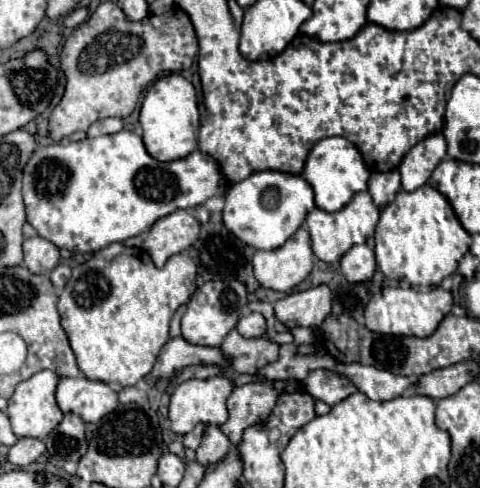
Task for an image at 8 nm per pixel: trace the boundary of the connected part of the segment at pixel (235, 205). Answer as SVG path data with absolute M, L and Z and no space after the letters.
M258 171L228 189L222 215L228 231L242 243L254 249L272 251L282 247L296 233L310 209L314 209L314 193L304 177L280 171Z

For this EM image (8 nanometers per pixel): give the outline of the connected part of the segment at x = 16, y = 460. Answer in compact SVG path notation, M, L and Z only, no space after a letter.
M24 437L24 439L18 439L16 445L10 447L8 461L12 465L16 465L16 467L26 467L26 465L34 463L44 451L46 451L46 447L44 447L44 443L40 439Z

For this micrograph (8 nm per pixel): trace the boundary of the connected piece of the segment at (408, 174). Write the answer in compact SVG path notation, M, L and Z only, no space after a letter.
M442 133L428 135L424 141L420 141L408 155L402 159L398 171L402 175L402 189L404 191L414 191L422 187L434 167L446 157L446 139Z

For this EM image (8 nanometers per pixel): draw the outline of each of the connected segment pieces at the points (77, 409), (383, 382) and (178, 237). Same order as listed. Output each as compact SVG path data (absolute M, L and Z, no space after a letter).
M60 377L56 401L62 413L76 413L86 423L96 423L118 407L118 393L106 383L86 377Z
M338 363L338 373L346 375L362 393L366 393L374 401L390 401L406 395L418 381L418 377L402 377L360 363Z
M174 211L172 215L166 215L164 219L158 219L146 239L144 239L144 251L152 257L156 267L162 267L168 257L188 249L196 243L200 233L200 223L190 211Z

